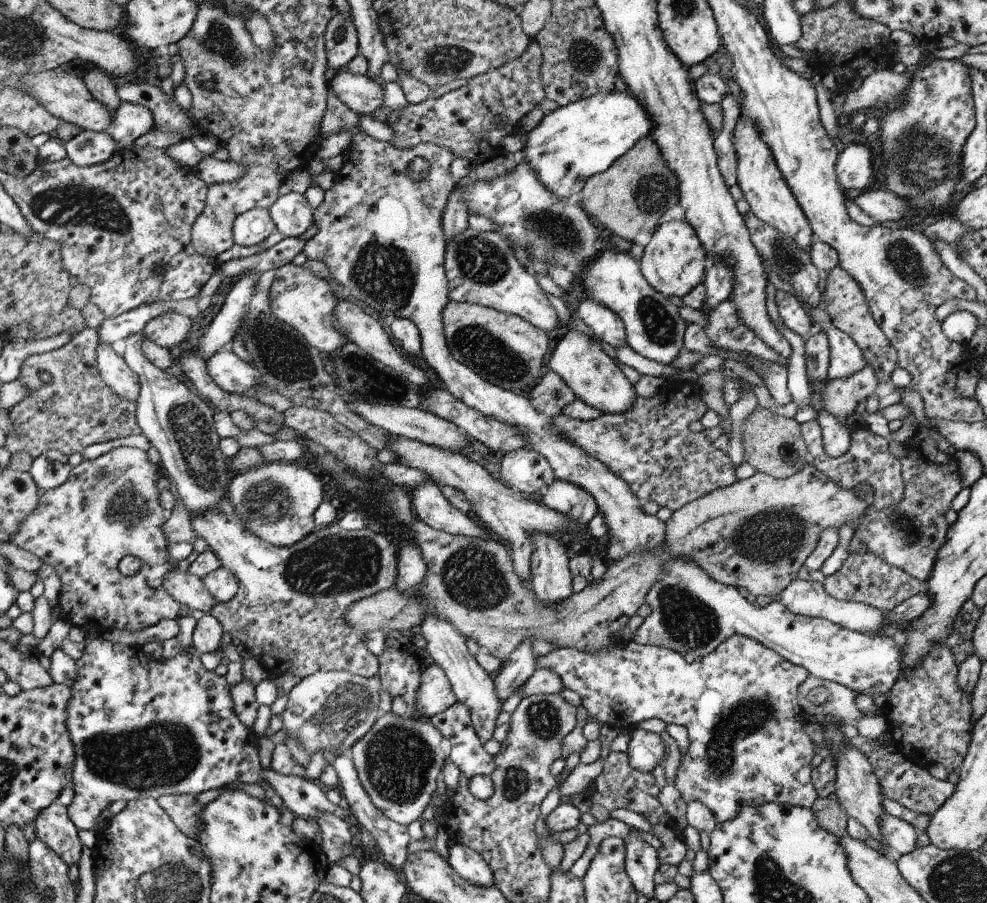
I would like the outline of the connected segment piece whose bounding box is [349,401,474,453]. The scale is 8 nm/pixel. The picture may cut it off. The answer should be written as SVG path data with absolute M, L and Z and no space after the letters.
M354 401L350 403L349 406L356 415L360 415L365 421L382 428L388 434L396 435L397 437L405 437L412 440L417 440L432 446L448 449L449 451L454 451L456 453L458 453L460 450L464 450L464 448L468 448L474 440L461 429L459 429L458 426L456 426L456 424L453 422L436 416L434 413L424 410L424 408L421 408L420 406L376 406L367 403L366 401Z

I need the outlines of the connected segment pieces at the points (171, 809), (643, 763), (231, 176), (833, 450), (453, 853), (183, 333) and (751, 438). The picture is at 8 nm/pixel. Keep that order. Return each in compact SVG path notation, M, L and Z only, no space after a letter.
M163 795L158 798L164 812L168 813L180 832L194 838L199 834L200 815L203 814L206 805L196 801L193 795Z
M640 727L632 732L626 753L632 768L647 773L652 773L654 767L665 762L666 758L660 735Z
M213 156L204 157L194 168L198 178L206 184L232 182L247 173L247 167L236 164L230 159L219 161Z
M818 411L817 421L821 426L823 447L828 456L842 456L849 447L851 434L846 426L847 418L838 418L826 411Z
M449 842L448 848L448 862L463 879L483 887L494 885L491 868L479 852L461 842Z
M162 313L150 320L142 333L157 345L177 351L180 342L188 336L192 324L190 317L180 313Z
M758 406L751 412L742 427L742 444L745 462L777 479L795 475L806 463L811 462L799 422L778 415L772 408Z

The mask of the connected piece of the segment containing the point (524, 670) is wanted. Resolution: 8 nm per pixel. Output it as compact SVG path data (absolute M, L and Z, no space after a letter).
M524 639L516 650L508 656L509 660L494 675L494 684L498 700L503 702L534 674L537 669L537 656L532 654L532 639Z

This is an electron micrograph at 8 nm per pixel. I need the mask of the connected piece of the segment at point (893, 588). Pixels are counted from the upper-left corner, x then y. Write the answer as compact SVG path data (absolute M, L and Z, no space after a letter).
M850 553L842 568L828 575L822 585L830 596L838 600L856 601L886 612L916 596L923 586L916 577L910 576L905 570L888 564L882 557L872 553Z

